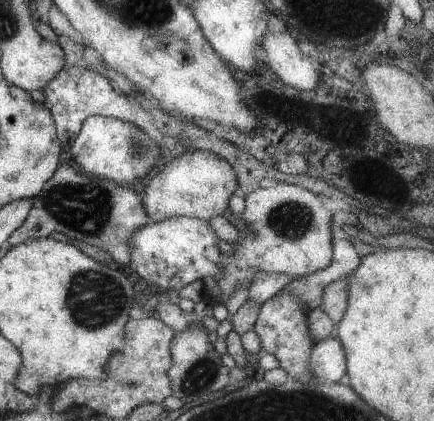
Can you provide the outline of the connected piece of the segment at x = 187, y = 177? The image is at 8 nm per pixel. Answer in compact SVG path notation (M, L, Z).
M212 152L181 153L168 158L160 167L159 172L142 181L139 190L143 210L147 216L147 223L161 222L175 217L203 219L220 216L227 210L227 202L237 188L237 180L233 168L222 158Z

